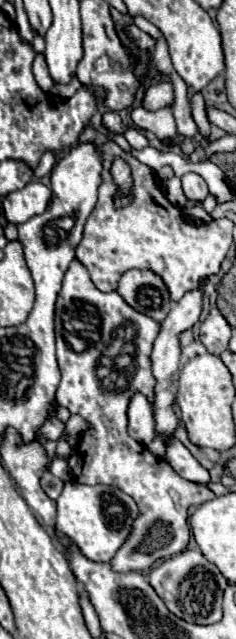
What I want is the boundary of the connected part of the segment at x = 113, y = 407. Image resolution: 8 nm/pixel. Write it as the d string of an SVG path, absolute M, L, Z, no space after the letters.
M75 258L65 272L63 288L57 298L55 308L55 336L57 336L57 362L61 368L61 384L57 388L57 404L65 406L71 414L79 414L89 424L87 430L81 432L81 444L75 446L69 462L73 480L79 484L109 484L117 486L125 494L129 494L137 506L139 516L133 520L133 528L117 550L113 560L109 562L115 572L143 572L149 570L157 560L171 558L187 548L191 538L189 528L189 508L195 504L203 504L215 498L215 494L197 482L189 482L181 478L165 460L155 458L145 446L137 444L127 434L127 406L135 392L141 392L149 404L155 400L155 376L151 370L151 350L153 342L159 334L159 322L153 318L133 310L119 292L101 292L89 278L87 268Z

